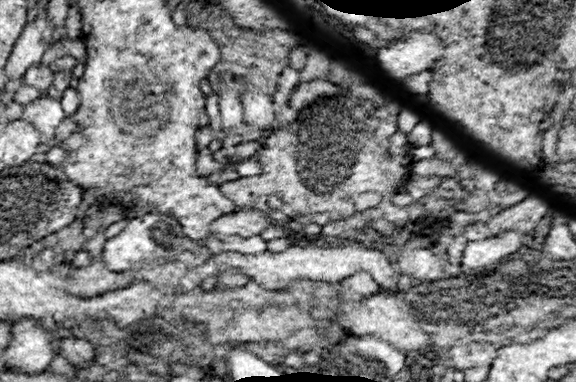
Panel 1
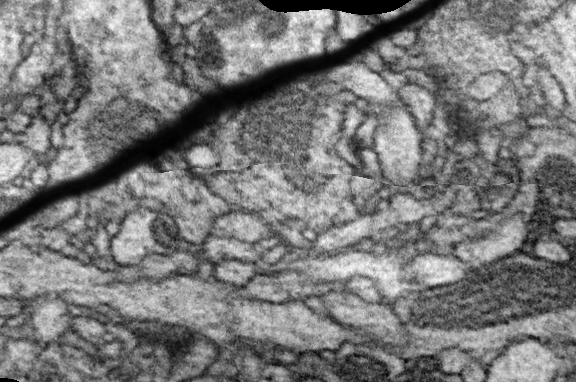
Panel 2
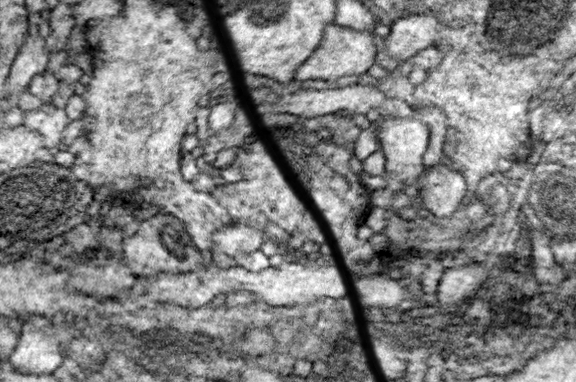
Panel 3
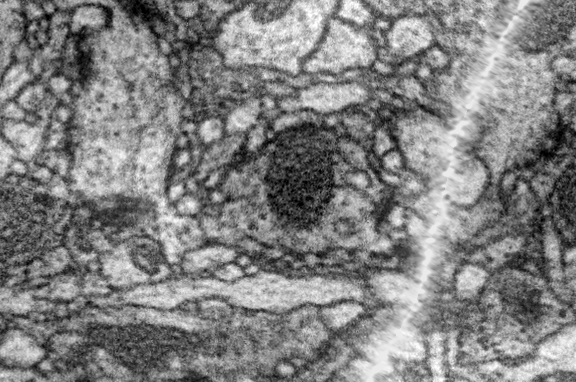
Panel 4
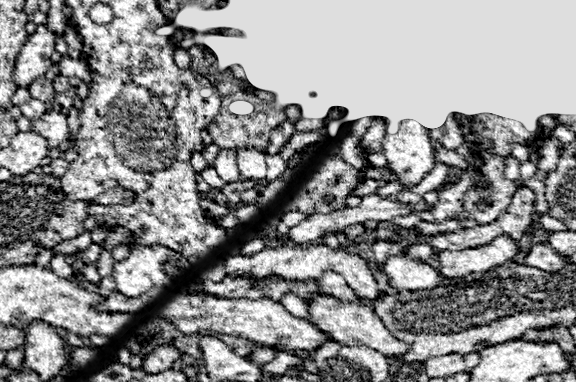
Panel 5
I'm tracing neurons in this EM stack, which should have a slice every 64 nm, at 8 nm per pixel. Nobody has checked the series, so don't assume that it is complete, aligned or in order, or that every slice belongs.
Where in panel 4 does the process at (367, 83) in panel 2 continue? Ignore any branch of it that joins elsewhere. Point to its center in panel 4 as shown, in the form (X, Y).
(321, 99)

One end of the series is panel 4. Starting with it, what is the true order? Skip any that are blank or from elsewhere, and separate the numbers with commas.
4, 3, 1, 5, 2

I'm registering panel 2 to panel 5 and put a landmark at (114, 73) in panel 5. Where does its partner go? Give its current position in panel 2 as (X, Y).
(105, 90)

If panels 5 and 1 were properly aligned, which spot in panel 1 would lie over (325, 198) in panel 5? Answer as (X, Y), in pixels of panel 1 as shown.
(367, 197)

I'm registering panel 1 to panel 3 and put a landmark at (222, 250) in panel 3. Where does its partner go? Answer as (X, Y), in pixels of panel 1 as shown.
(215, 237)

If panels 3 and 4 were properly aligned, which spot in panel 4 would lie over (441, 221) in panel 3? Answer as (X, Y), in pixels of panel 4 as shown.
(460, 212)

